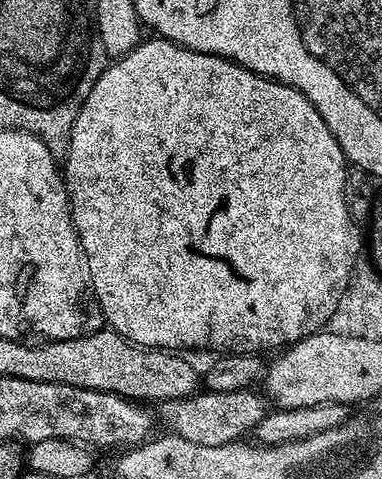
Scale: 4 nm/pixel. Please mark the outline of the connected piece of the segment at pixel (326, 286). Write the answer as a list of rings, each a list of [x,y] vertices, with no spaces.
[[[162,38],[144,39],[129,54],[118,57],[114,62],[108,63],[107,69],[97,78],[93,90],[89,90],[89,98],[85,100],[80,108],[79,119],[73,122],[71,132],[70,151],[61,164],[61,175],[63,185],[67,187],[67,198],[71,202],[71,217],[75,223],[75,233],[79,236],[79,244],[83,247],[83,259],[87,275],[89,277],[89,288],[94,299],[99,301],[99,308],[103,311],[104,321],[109,325],[110,331],[126,336],[133,344],[140,344],[143,348],[152,346],[198,346],[210,350],[215,354],[263,354],[266,348],[282,350],[307,336],[320,331],[330,322],[331,315],[337,309],[341,296],[345,293],[346,283],[349,282],[349,274],[353,264],[361,257],[359,250],[359,232],[355,220],[349,214],[349,206],[345,206],[345,182],[349,171],[349,161],[344,156],[337,138],[329,130],[325,118],[317,114],[313,102],[305,98],[296,88],[283,84],[279,80],[270,80],[268,76],[259,76],[256,72],[250,72],[240,64],[226,60],[213,54],[205,54],[199,50],[182,48],[171,40]]]

